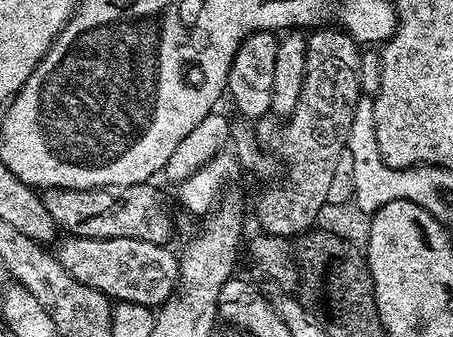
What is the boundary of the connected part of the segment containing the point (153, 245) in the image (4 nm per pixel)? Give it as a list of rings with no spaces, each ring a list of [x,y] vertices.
[[[77,236],[63,237],[63,242],[57,243],[56,257],[58,263],[76,280],[96,288],[111,300],[131,302],[137,306],[157,308],[170,299],[175,286],[178,285],[178,259],[166,244],[140,240],[139,238],[79,238]]]

